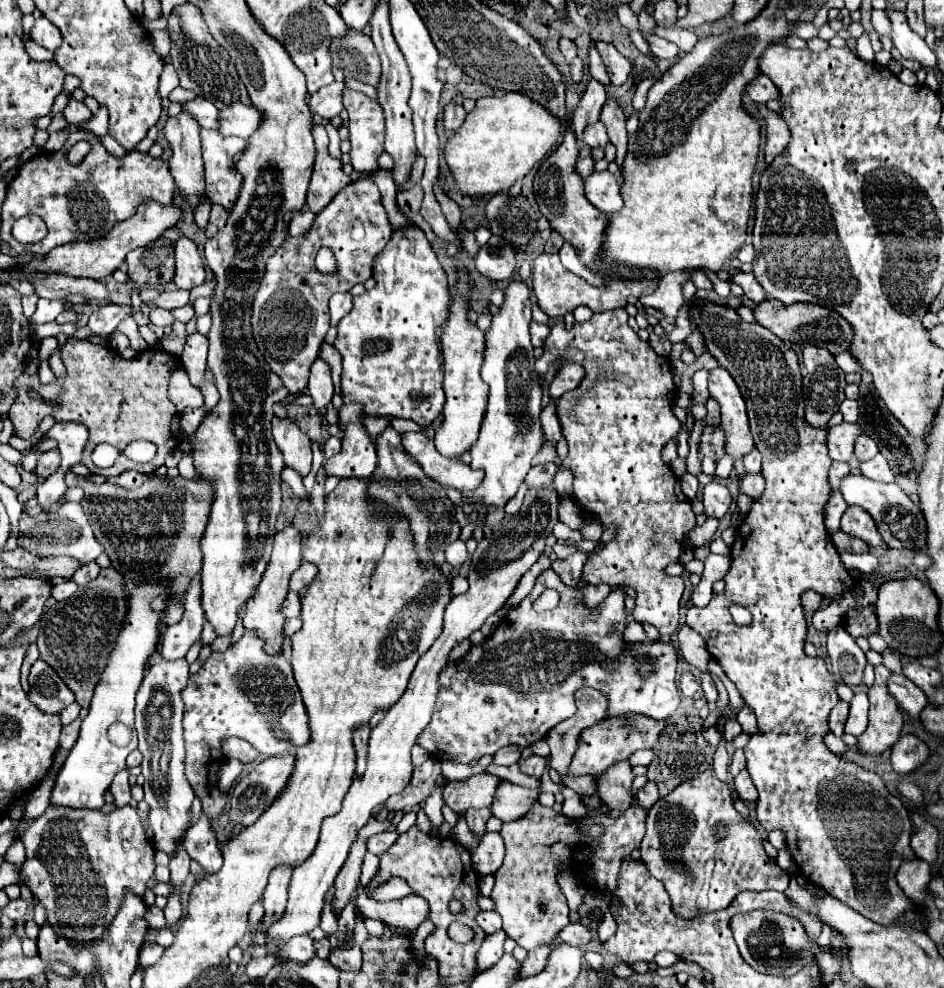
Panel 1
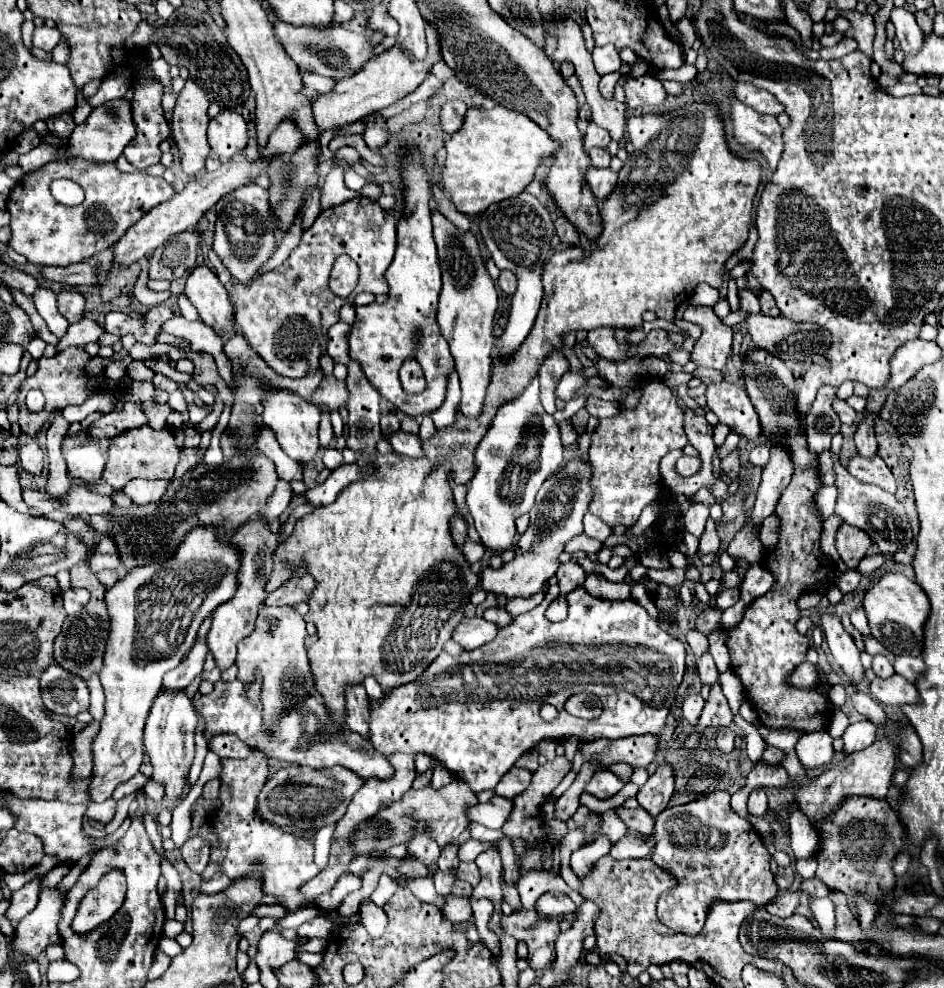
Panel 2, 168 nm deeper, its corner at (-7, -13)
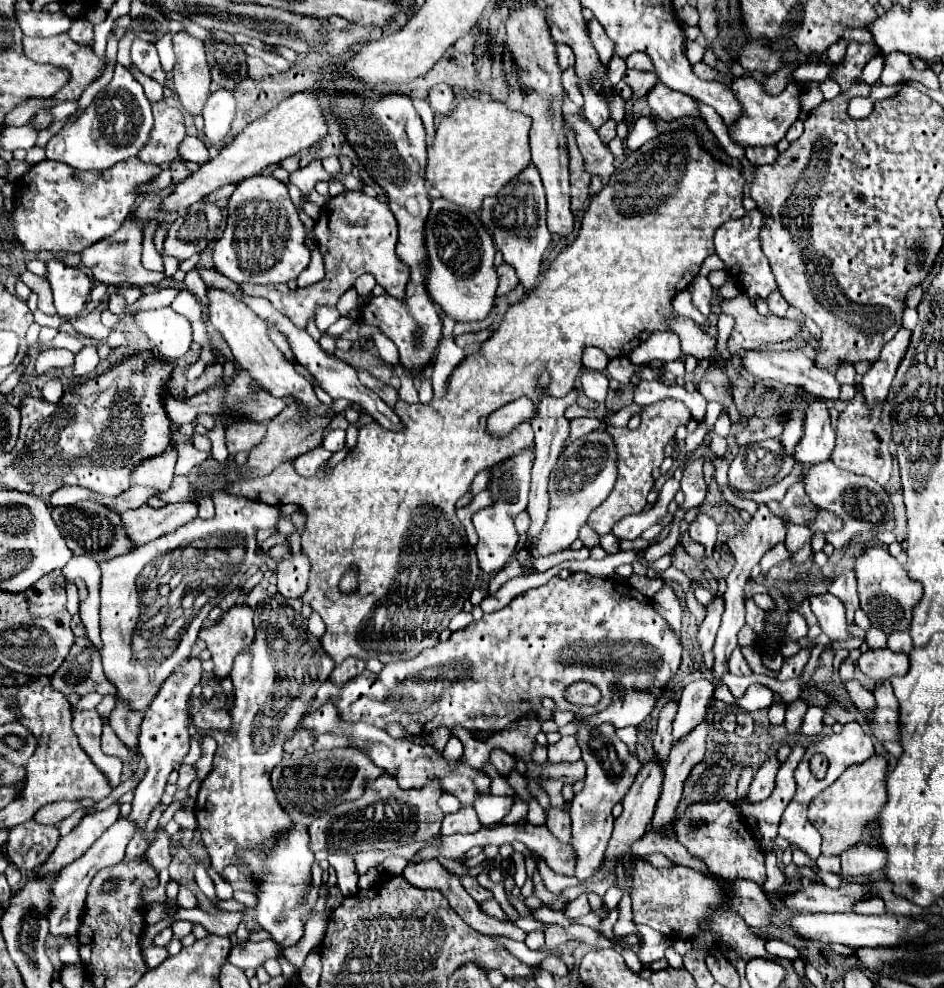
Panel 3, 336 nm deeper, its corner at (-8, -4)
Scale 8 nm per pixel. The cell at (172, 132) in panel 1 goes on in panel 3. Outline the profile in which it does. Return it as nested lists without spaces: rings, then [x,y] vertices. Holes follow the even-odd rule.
[[[180,31],[172,37],[172,45],[176,53],[174,91],[192,115],[200,115],[210,95],[210,67],[204,43],[186,31]]]

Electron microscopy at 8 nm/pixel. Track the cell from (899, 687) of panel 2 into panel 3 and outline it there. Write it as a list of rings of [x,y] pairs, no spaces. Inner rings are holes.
[[[884,647],[882,651],[868,649],[858,659],[860,671],[870,679],[874,679],[876,683],[890,679],[892,675],[904,675],[908,671],[908,665],[910,665],[908,655],[888,651],[888,647]]]

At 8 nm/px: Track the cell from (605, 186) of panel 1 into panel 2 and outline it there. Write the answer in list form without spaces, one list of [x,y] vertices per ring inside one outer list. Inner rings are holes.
[[[589,168],[587,170],[587,182],[595,194],[597,200],[607,200],[607,196],[611,196],[611,192],[615,190],[617,186],[617,174],[611,172],[609,168]]]

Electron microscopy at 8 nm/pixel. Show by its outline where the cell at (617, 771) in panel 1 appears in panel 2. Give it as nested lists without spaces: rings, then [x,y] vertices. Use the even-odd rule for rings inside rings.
[[[601,770],[591,778],[591,782],[585,786],[585,790],[589,794],[597,796],[599,800],[607,800],[607,798],[615,796],[623,786],[625,786],[625,782],[619,776],[615,776],[611,770]]]

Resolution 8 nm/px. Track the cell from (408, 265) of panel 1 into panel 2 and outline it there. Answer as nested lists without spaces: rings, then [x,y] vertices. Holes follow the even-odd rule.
[[[407,152],[401,170],[407,188],[405,204],[411,204],[411,208],[405,208],[405,214],[397,224],[397,252],[385,272],[389,294],[383,304],[355,306],[357,316],[349,332],[349,356],[363,368],[371,386],[387,398],[397,412],[403,412],[409,418],[421,418],[435,412],[445,402],[449,374],[455,370],[455,360],[435,320],[435,308],[441,292],[441,266],[431,232],[431,190],[421,154]],[[407,358],[415,358],[421,364],[427,380],[425,392],[417,396],[407,396],[399,382],[399,368]]]

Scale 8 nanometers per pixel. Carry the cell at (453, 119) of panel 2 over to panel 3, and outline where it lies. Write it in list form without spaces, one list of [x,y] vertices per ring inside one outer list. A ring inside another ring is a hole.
[[[446,83],[434,85],[428,93],[428,103],[438,115],[448,115],[454,109],[454,91]]]

